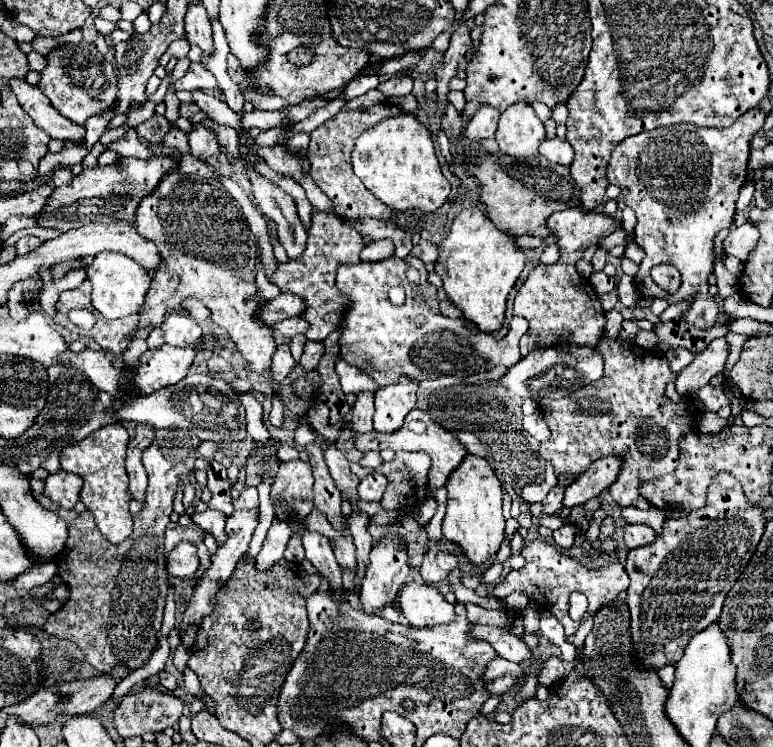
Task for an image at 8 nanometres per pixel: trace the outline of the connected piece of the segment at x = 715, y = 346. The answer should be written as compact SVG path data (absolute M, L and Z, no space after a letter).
M713 339L705 351L695 355L693 363L687 365L675 381L675 389L681 395L693 395L701 387L705 387L711 377L723 371L725 361L727 361L727 351L729 343L725 339Z

